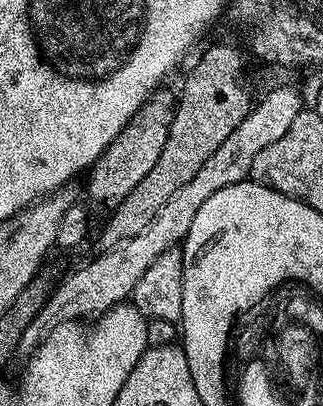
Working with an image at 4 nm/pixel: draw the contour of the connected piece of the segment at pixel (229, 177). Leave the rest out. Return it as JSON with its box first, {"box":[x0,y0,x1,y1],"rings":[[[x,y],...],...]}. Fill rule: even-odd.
{"box":[18,88,302,354],"rings":[[[274,88],[259,104],[257,101],[244,122],[240,122],[240,126],[236,126],[236,130],[232,130],[232,134],[228,134],[228,138],[220,142],[220,147],[210,155],[208,162],[204,162],[204,166],[196,170],[192,182],[184,182],[184,186],[180,186],[180,190],[176,190],[176,194],[172,194],[172,198],[168,198],[168,202],[160,206],[156,218],[152,218],[152,222],[148,222],[148,226],[140,230],[140,234],[132,234],[132,238],[99,251],[95,260],[80,265],[63,284],[61,281],[51,291],[46,305],[38,311],[36,318],[32,318],[32,322],[28,322],[28,330],[24,330],[18,343],[18,352],[29,354],[39,348],[43,338],[56,330],[56,326],[89,321],[125,301],[133,293],[136,282],[140,282],[140,278],[144,276],[144,270],[148,270],[148,266],[164,250],[181,245],[186,239],[192,226],[192,218],[196,218],[196,210],[200,210],[200,206],[204,206],[204,202],[208,202],[208,198],[212,198],[216,190],[224,190],[224,186],[232,186],[247,179],[256,154],[260,154],[264,146],[272,146],[272,142],[284,138],[284,134],[288,134],[288,126],[296,122],[302,111],[302,96],[294,88]]]}

